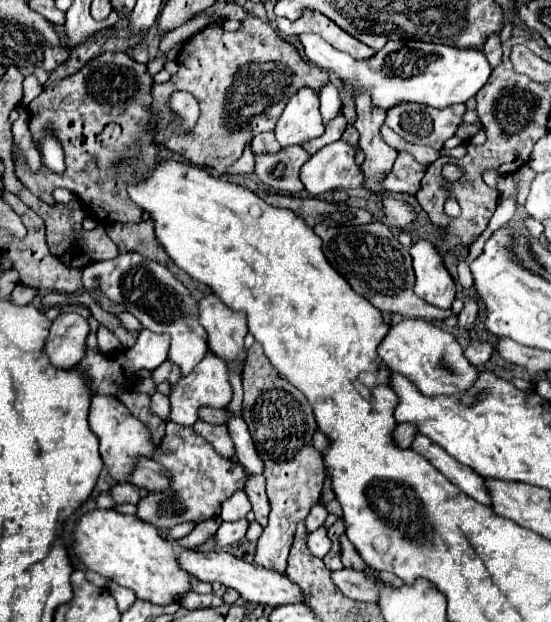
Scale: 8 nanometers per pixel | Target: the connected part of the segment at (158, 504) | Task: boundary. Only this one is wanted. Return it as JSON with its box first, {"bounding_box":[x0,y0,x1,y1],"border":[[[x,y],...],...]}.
{"bounding_box":[136,420,246,530],"border":[[[166,420],[166,436],[162,438],[154,460],[166,468],[170,486],[160,492],[150,492],[146,498],[142,498],[138,502],[136,516],[158,530],[172,528],[182,522],[204,522],[216,518],[222,502],[244,488],[246,472],[238,462],[218,456],[214,446],[210,446],[192,428],[178,426],[170,420]]]}

